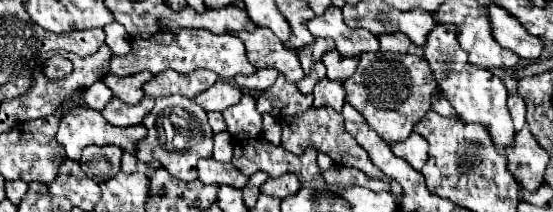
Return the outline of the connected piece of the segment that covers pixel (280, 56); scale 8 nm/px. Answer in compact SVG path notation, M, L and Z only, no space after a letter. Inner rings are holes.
M258 27L254 33L238 31L234 35L244 41L250 63L260 63L254 67L272 67L280 71L288 83L298 83L304 77L296 49L286 49L272 31Z

